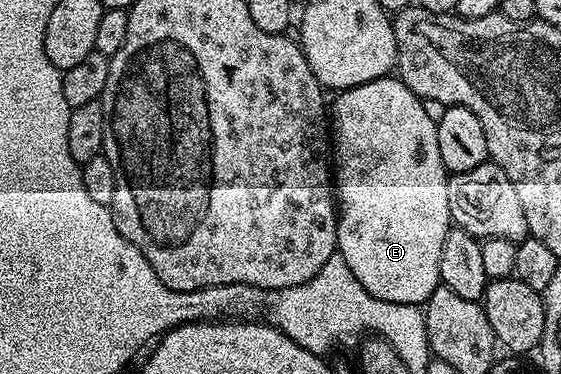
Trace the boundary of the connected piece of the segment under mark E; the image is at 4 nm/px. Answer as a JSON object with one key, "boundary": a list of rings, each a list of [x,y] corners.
{"boundary":[[[396,76],[352,86],[339,91],[335,98],[330,130],[334,135],[334,194],[338,199],[337,251],[370,296],[420,306],[441,285],[438,264],[442,244],[453,225],[448,199],[450,175],[438,153],[437,119],[428,115],[429,107]]]}

